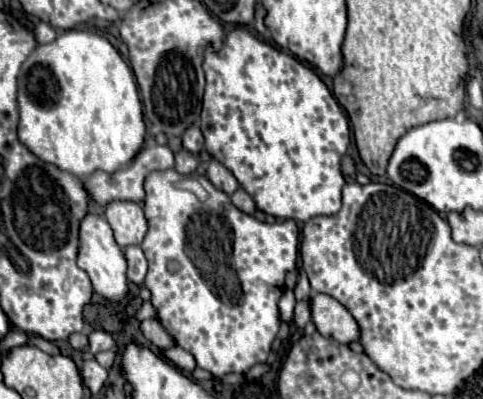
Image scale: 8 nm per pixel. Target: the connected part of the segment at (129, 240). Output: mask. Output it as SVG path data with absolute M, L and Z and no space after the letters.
M113 201L105 209L105 217L115 231L117 243L121 247L129 245L141 245L145 233L147 233L147 217L139 203L133 201Z

